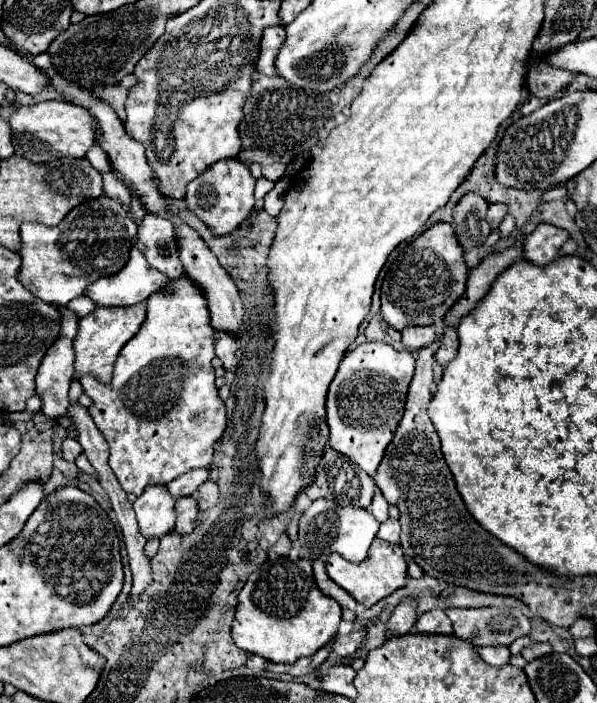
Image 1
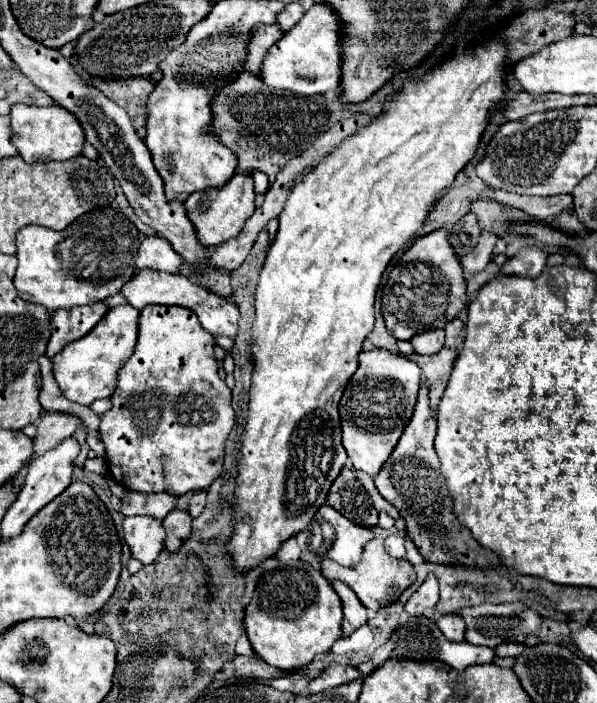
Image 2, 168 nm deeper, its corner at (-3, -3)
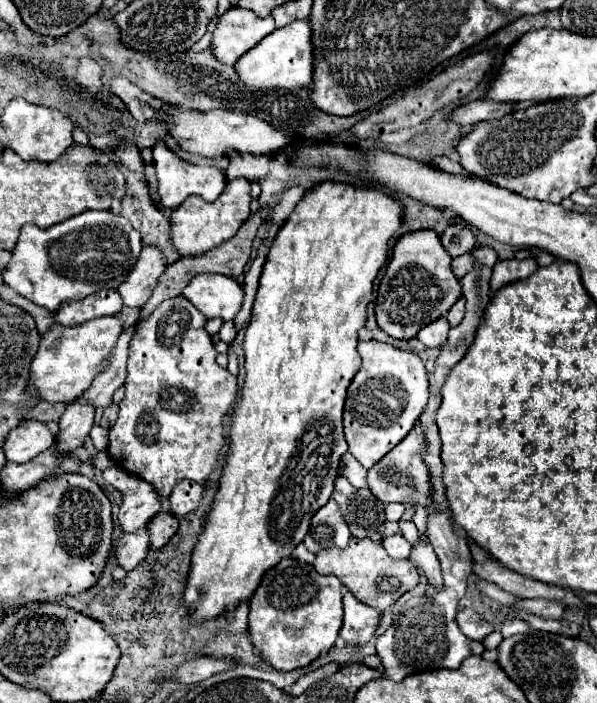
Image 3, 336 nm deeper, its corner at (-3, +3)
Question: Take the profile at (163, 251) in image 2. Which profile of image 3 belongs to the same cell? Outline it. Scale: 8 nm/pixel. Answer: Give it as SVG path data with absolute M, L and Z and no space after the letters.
M144 246L132 274L128 274L128 278L118 286L124 304L142 308L152 296L152 290L164 270L166 270L166 260L162 248Z

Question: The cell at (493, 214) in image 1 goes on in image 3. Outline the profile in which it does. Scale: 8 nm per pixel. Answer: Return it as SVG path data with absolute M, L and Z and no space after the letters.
M466 252L466 254L458 256L458 258L454 258L452 270L454 270L454 274L456 274L458 278L466 276L468 272L472 272L472 268L474 268L474 264L476 264L476 258L472 258L472 256L474 256L472 252Z

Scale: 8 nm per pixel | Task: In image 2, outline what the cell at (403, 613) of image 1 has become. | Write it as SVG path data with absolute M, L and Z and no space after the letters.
M428 574L422 586L406 602L404 610L406 614L424 614L426 610L434 608L436 602L438 602L438 578L434 574Z

